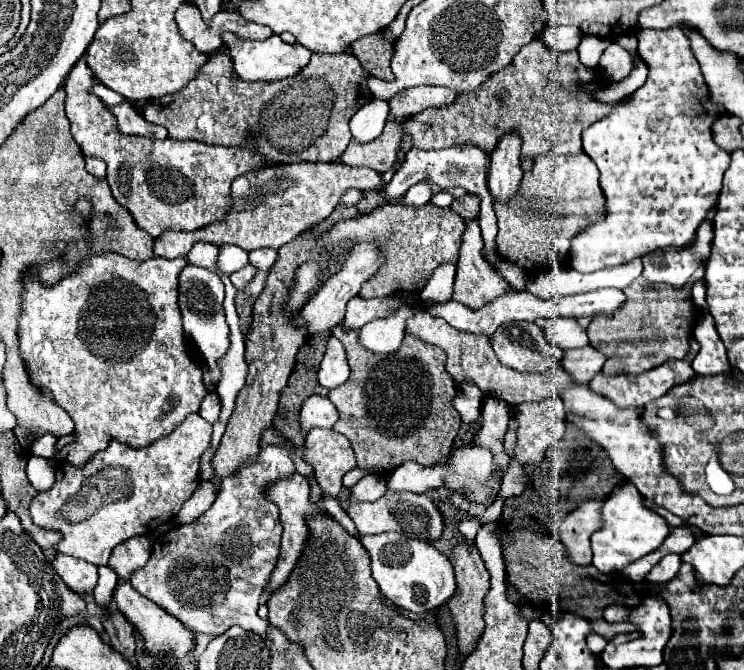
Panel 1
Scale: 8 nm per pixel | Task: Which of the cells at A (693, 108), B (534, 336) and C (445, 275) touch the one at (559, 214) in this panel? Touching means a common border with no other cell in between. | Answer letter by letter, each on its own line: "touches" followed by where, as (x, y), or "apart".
A: touches (604, 196)
B: apart
C: apart

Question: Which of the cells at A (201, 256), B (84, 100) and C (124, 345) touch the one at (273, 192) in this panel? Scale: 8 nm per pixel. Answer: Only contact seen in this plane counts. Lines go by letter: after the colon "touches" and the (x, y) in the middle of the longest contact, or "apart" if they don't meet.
A: touches (202, 240)
B: touches (224, 213)
C: touches (169, 258)

